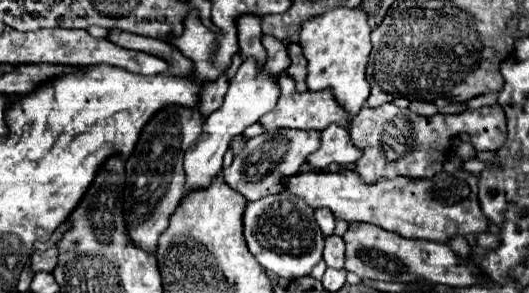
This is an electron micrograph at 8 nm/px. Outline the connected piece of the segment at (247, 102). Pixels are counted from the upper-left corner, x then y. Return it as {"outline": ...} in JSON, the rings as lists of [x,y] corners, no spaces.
{"outline":[[[245,59],[237,75],[229,81],[229,91],[225,95],[223,105],[205,119],[201,137],[185,153],[185,173],[187,173],[185,193],[207,187],[211,183],[211,177],[215,177],[221,171],[223,155],[229,149],[231,139],[243,133],[255,121],[259,121],[265,113],[269,113],[275,107],[277,97],[279,97],[277,79],[271,79],[271,75],[267,75],[267,71],[263,71],[263,67],[255,63],[255,59]]]}

